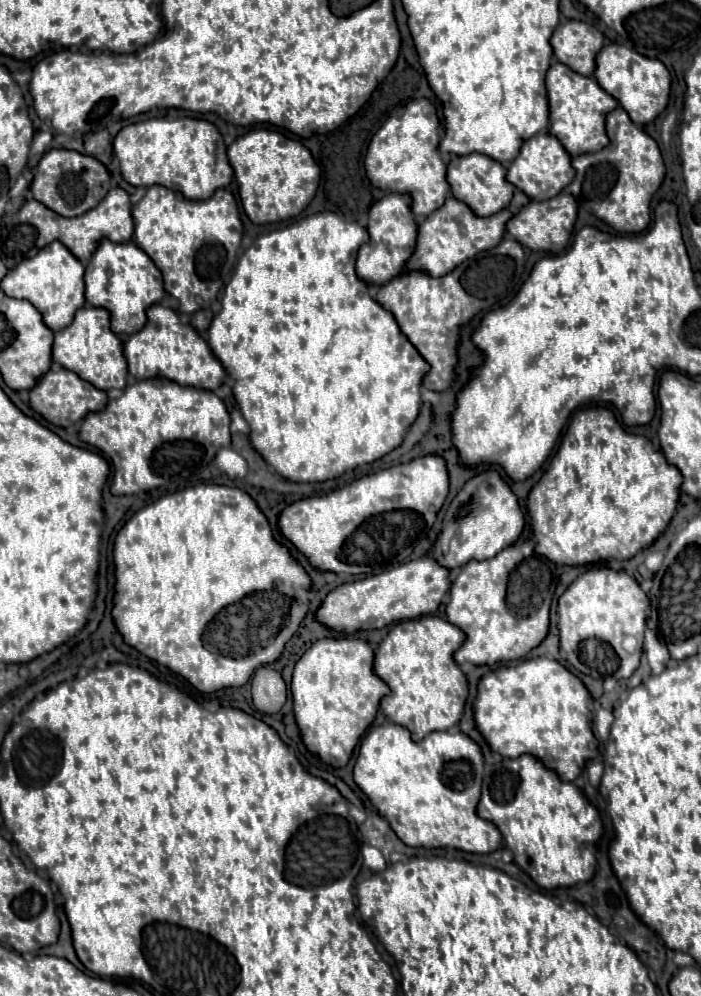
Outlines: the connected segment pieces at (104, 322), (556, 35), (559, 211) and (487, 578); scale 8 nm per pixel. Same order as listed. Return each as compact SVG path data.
M85 305L75 313L69 327L55 333L53 341L53 363L77 373L83 381L95 385L101 391L123 389L127 377L127 363L123 357L123 345L109 327L109 313L99 307Z
M565 21L557 25L551 37L555 57L579 75L593 75L595 55L603 45L603 35L583 21Z
M559 193L553 199L547 201L531 201L525 207L521 207L509 221L507 231L515 237L517 243L531 251L553 251L559 253L567 247L574 229L575 217L577 217L577 203L573 195Z
M523 541L499 551L493 559L485 561L469 561L459 569L449 589L449 603L445 607L445 615L449 623L457 625L465 633L463 645L453 653L457 665L473 663L473 665L493 665L497 661L513 661L527 655L533 647L537 647L547 631L549 631L549 607L551 607L551 561L547 563L541 557L535 557L533 543Z

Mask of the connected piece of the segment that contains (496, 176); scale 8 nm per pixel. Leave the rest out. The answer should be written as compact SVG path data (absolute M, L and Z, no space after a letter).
M471 153L465 157L451 157L447 165L447 183L451 187L451 195L463 201L477 217L489 217L499 213L503 207L509 205L515 187L507 183L505 169L501 163L489 159L481 153Z

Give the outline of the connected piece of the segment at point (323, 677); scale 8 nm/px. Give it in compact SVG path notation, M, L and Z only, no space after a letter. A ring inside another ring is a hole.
M343 637L343 639L319 639L303 653L303 657L297 661L293 669L291 693L293 693L295 723L299 727L305 747L327 765L331 765L333 759L333 769L341 769L347 765L359 739L373 723L375 713L379 709L379 701L383 695L389 693L389 687L373 673L373 649L361 639Z

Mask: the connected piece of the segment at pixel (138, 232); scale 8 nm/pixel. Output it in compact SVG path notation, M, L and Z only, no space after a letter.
M153 185L133 207L133 223L137 247L159 267L165 291L179 301L179 311L191 315L203 305L207 309L229 281L237 261L243 225L233 193L219 189L207 201L187 201L177 191Z

